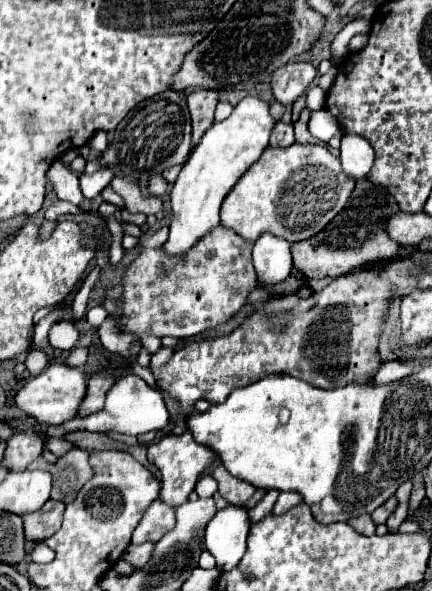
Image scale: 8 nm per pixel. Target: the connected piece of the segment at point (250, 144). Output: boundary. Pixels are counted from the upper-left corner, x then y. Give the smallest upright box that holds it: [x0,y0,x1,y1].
[165,97,277,255]

